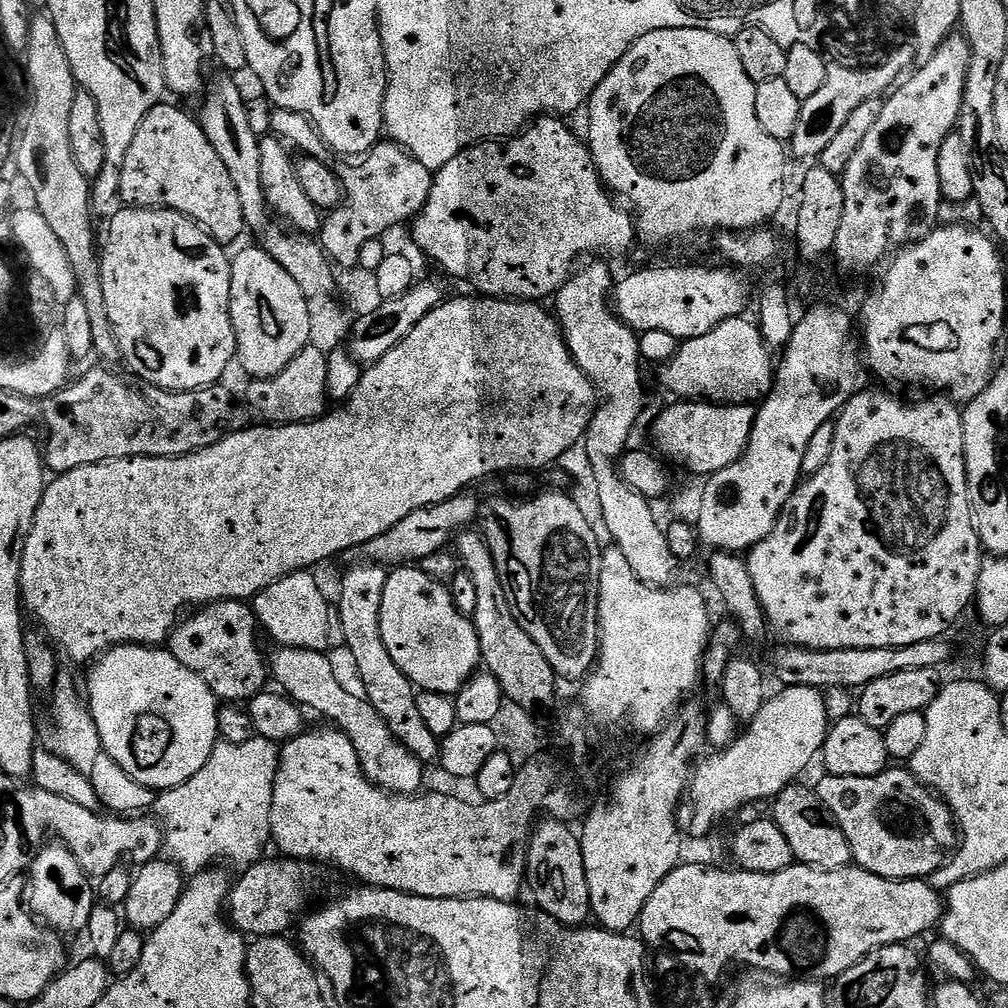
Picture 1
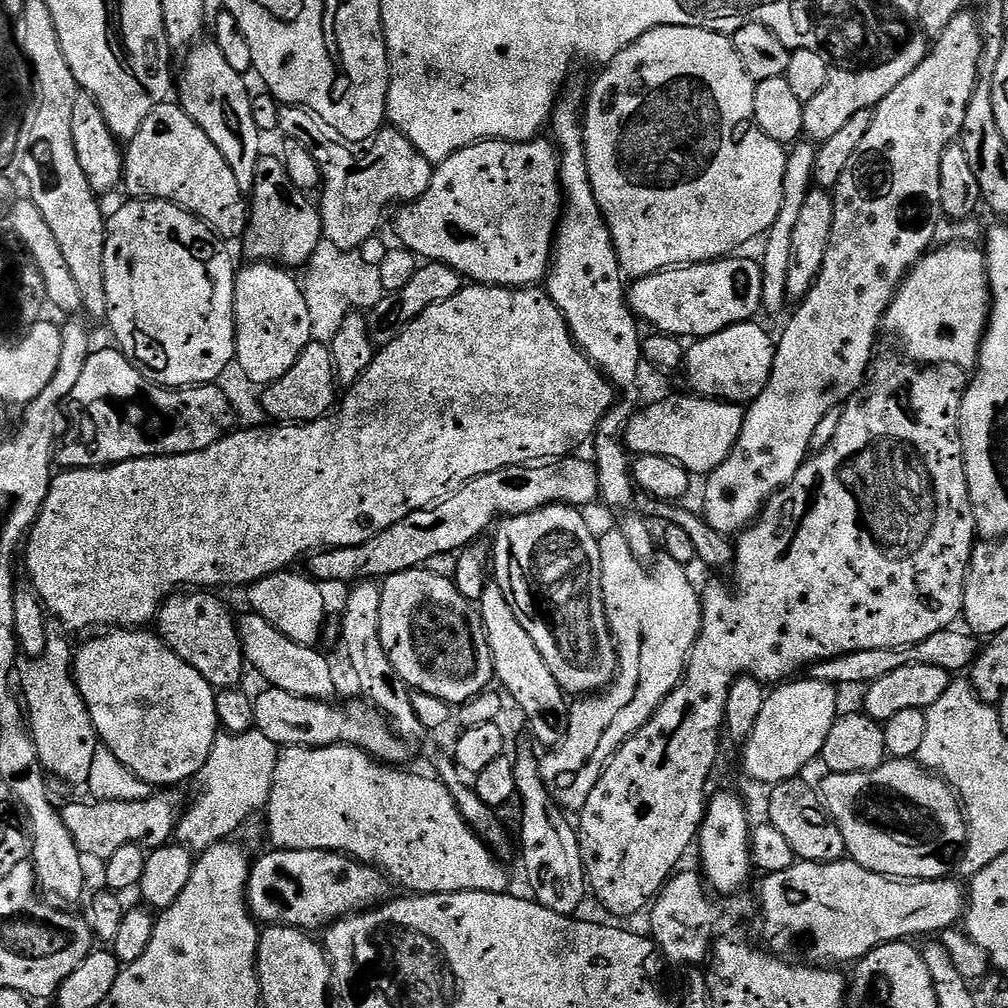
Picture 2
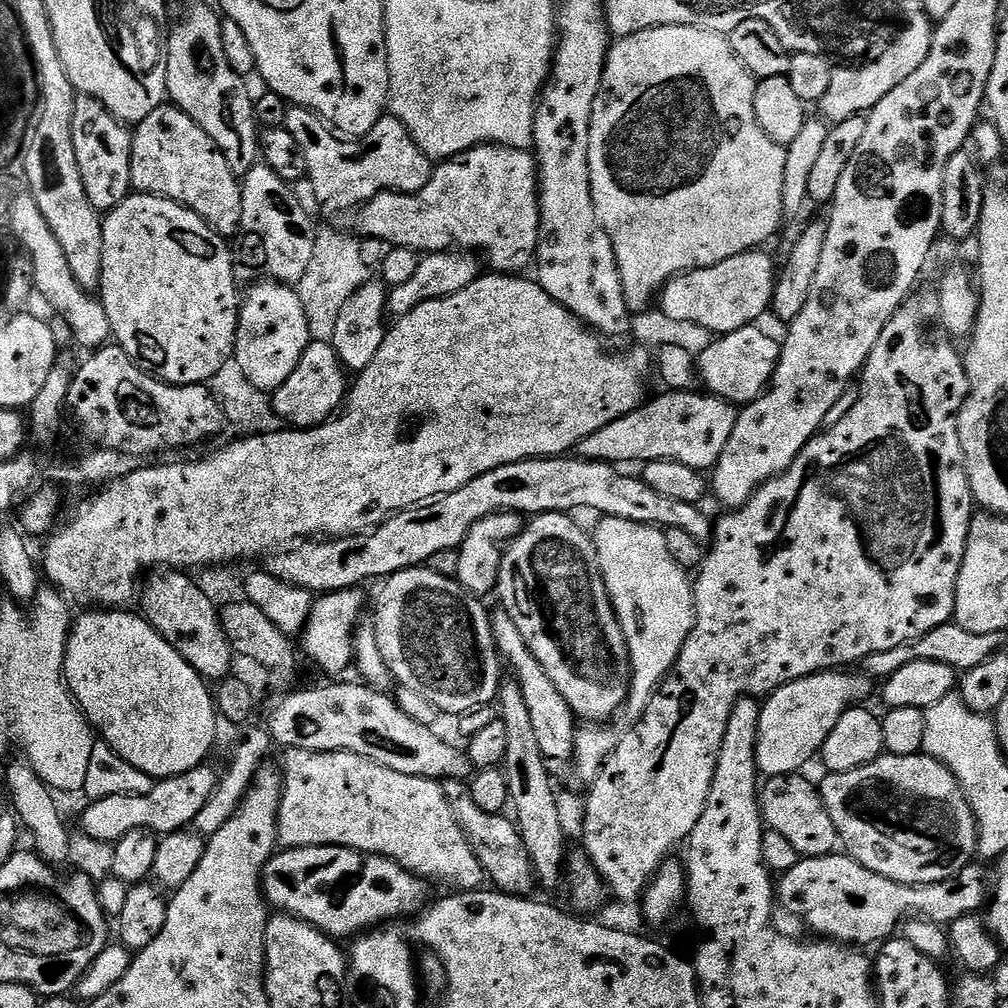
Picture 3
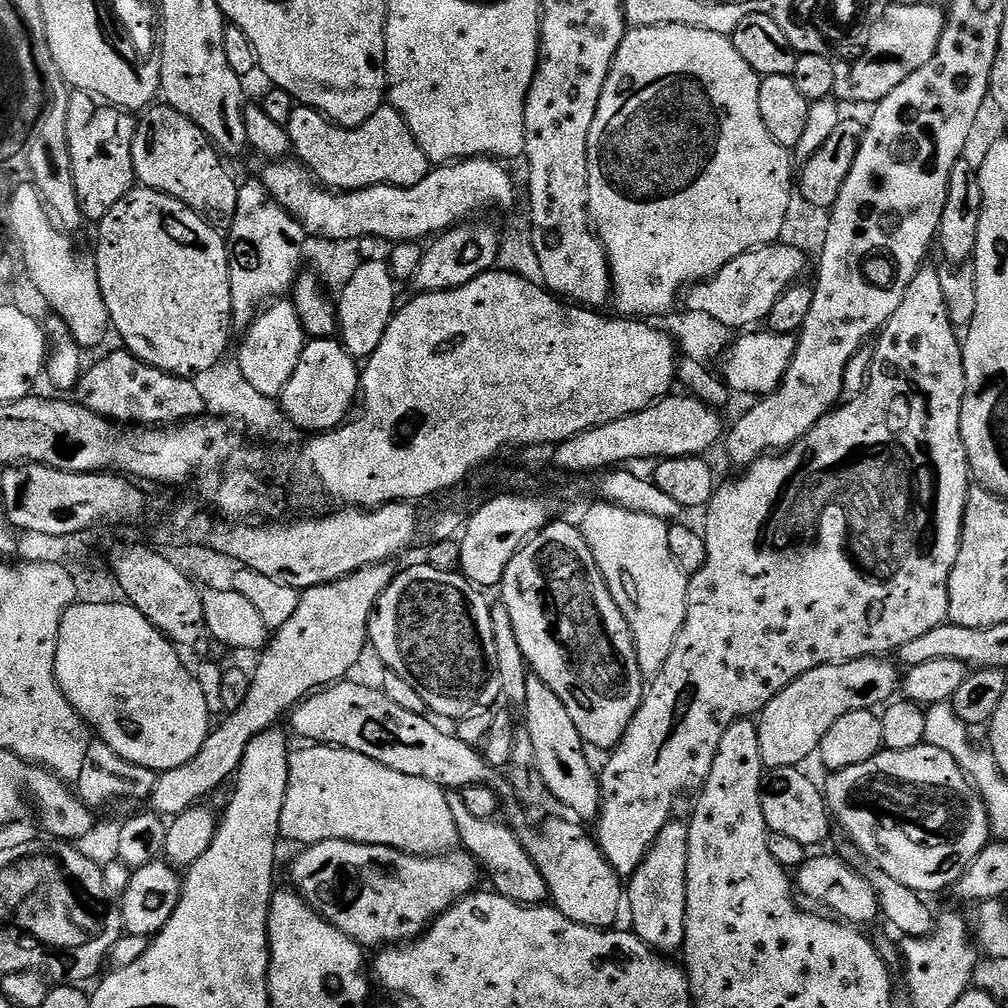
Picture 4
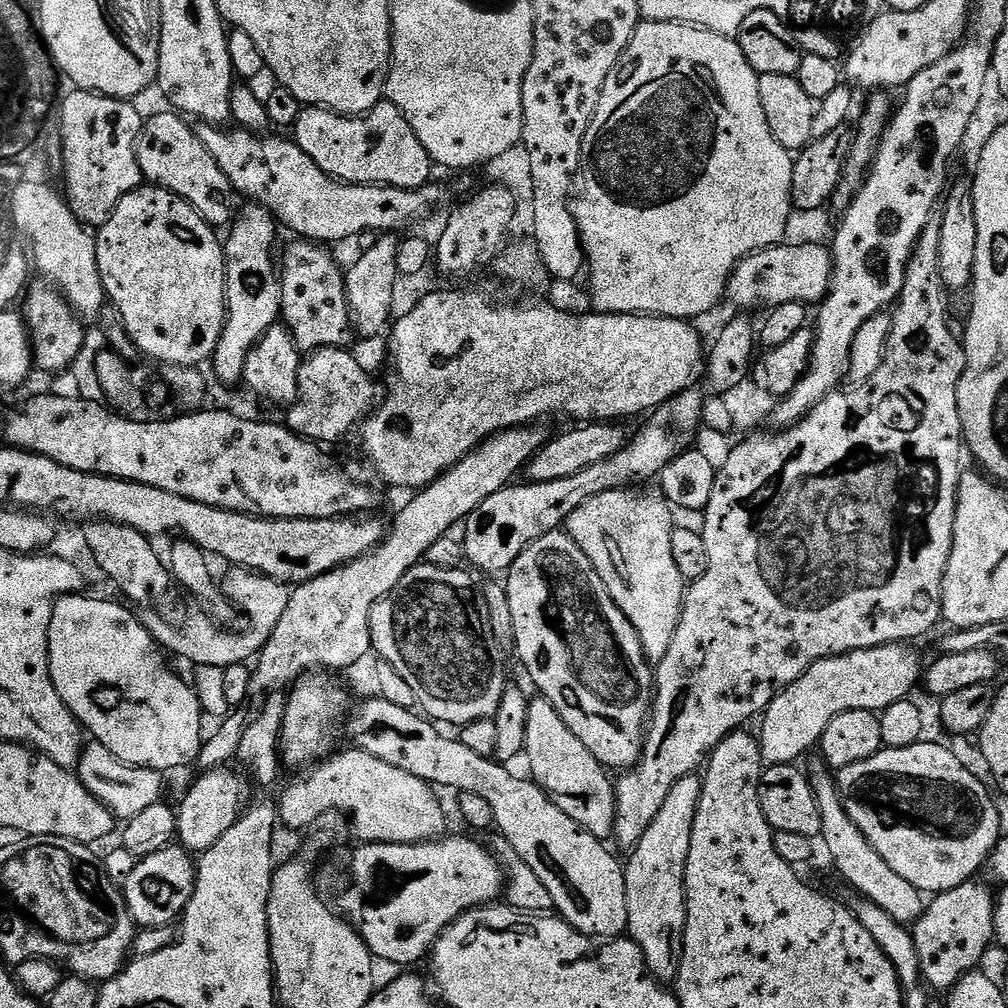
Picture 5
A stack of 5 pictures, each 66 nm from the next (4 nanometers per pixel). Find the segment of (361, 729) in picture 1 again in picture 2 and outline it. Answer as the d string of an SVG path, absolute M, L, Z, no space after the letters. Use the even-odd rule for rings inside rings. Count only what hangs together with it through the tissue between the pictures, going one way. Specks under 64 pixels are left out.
M255 614L240 616L238 627L240 641L244 651L244 659L265 681L265 685L286 690L286 694L294 694L298 698L307 700L331 701L336 696L333 685L333 676L330 675L331 662L327 655L320 653L319 647L311 644L299 644L286 634L282 634L266 618Z

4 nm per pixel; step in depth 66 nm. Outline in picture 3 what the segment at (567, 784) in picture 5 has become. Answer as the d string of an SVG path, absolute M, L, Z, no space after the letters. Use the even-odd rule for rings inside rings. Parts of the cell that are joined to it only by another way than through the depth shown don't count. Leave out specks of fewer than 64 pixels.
M503 610L493 611L491 618L496 649L500 651L507 667L509 664L516 671L514 679L520 684L522 695L526 700L526 707L530 710L531 725L534 726L535 738L539 743L542 758L552 770L564 768L567 764L569 767L576 749L578 727L578 720L572 707L568 705L566 698L562 698L562 694L558 694L558 686L554 686L554 682L550 682L550 678L546 675L546 670L542 670L538 658L534 658L530 646L526 646L526 638L522 638L518 626L514 626L514 618L510 618L510 614Z

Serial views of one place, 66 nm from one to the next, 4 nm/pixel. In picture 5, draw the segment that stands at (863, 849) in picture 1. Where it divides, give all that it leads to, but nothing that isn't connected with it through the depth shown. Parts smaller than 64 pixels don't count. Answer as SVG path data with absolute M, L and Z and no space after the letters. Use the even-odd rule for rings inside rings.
M921 742L905 748L881 748L878 754L854 766L839 769L840 797L846 814L866 834L866 842L922 894L954 890L987 865L1002 835L1000 812L988 788L951 752L940 744Z

